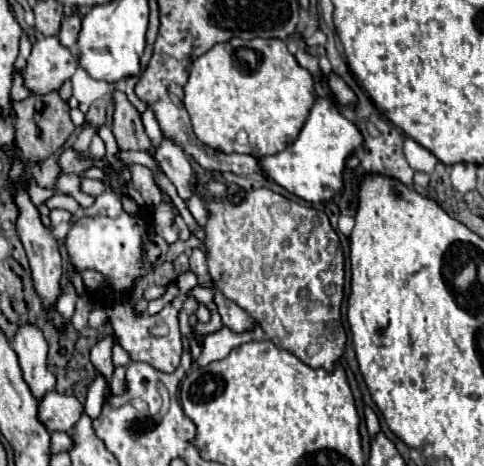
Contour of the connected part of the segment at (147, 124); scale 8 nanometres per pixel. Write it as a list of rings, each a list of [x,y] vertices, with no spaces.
[[[146,109],[146,111],[142,113],[142,121],[144,121],[144,129],[146,129],[148,137],[152,139],[152,143],[158,145],[158,143],[162,141],[162,129],[160,129],[160,125],[158,125],[158,121],[156,121],[154,111],[152,111],[152,109]]]

